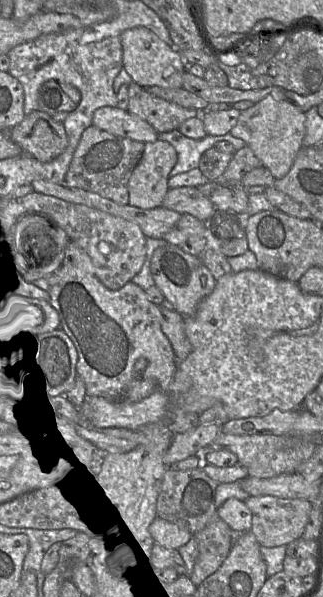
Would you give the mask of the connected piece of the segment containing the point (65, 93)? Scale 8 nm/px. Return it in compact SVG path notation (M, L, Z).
M50 79L44 82L37 94L37 110L48 115L72 112L81 99L80 91L65 82Z

